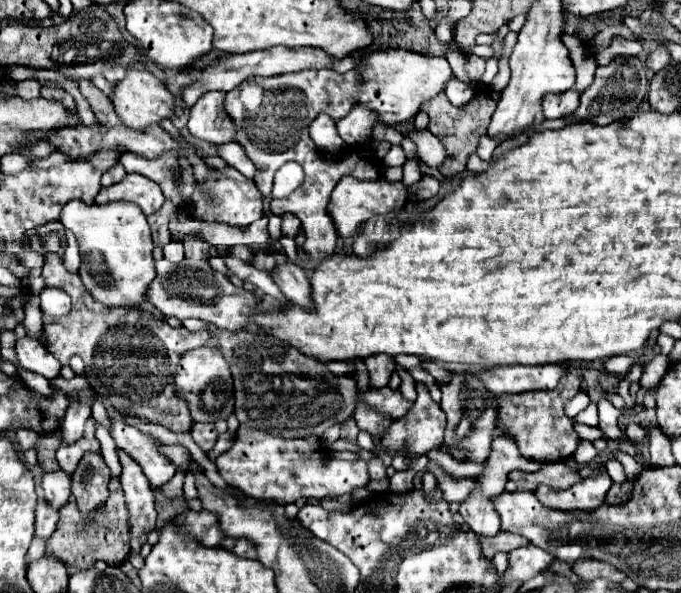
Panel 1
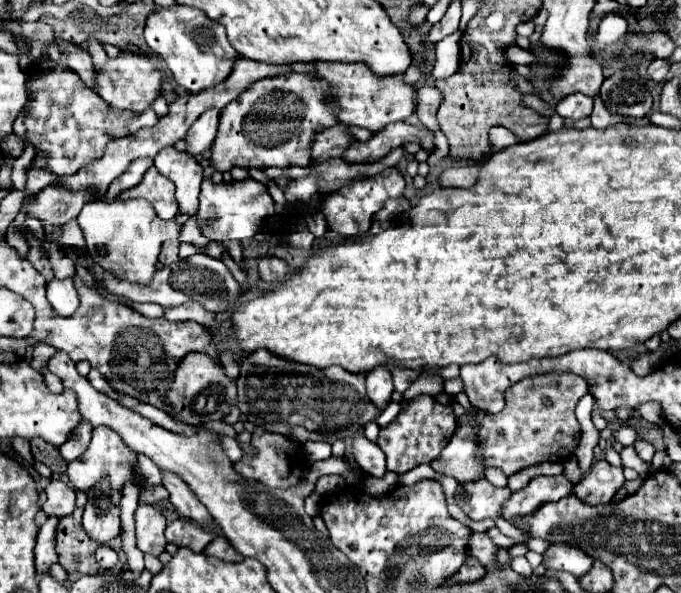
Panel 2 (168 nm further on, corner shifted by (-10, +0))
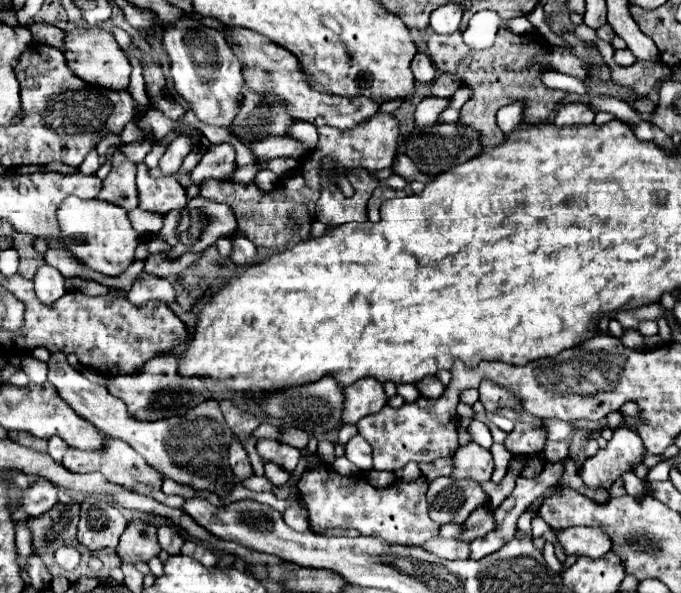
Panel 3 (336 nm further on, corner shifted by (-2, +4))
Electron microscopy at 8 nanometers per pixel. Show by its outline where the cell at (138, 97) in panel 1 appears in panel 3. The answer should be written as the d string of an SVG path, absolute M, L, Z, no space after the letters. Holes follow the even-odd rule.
M76 28L66 32L66 62L70 66L70 70L84 82L98 86L98 88L106 88L106 90L128 90L130 84L130 62L124 56L122 48L118 46L118 42L114 40L112 34L102 32L102 30L86 30L86 28Z

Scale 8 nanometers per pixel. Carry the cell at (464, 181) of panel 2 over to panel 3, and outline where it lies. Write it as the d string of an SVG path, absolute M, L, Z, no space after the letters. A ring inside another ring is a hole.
M400 154L400 156L396 156L396 160L394 160L394 166L392 166L392 170L396 172L396 174L400 174L400 176L404 176L408 182L410 180L420 180L420 182L430 182L434 176L428 176L428 174L422 174L420 170L418 170L418 166L406 156L406 154Z

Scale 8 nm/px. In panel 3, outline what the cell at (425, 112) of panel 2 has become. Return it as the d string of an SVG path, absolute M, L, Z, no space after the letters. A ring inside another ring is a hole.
M438 76L430 84L430 92L436 98L450 98L456 90L458 90L458 84L456 84L456 80L450 80L450 76Z

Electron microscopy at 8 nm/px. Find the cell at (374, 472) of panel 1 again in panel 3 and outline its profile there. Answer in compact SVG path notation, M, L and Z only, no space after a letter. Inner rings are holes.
M360 434L352 436L344 448L346 448L346 458L352 464L356 464L364 472L372 470L372 446Z

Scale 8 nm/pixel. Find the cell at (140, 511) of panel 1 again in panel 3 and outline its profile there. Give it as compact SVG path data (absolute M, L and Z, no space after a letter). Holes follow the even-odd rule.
M142 520L128 522L124 534L120 536L116 552L128 562L136 562L136 556L158 556L160 544L156 538L156 528Z

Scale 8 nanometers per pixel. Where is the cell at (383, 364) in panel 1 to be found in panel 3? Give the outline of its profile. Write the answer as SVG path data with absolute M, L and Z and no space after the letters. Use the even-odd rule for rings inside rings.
M370 376L346 386L344 396L348 396L348 404L344 406L346 424L356 424L360 418L380 412L388 400L380 382Z

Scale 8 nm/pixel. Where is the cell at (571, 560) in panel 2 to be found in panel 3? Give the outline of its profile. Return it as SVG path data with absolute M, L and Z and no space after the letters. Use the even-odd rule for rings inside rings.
M566 528L556 534L558 546L566 556L588 556L600 558L610 550L610 540L598 528Z

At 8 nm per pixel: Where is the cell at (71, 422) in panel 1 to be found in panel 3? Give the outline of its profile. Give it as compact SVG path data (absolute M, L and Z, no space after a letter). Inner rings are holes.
M54 436L54 438L50 438L48 440L48 454L56 460L56 462L60 462L62 460L62 456L68 452L68 444L64 444L64 440L60 440L58 436Z

